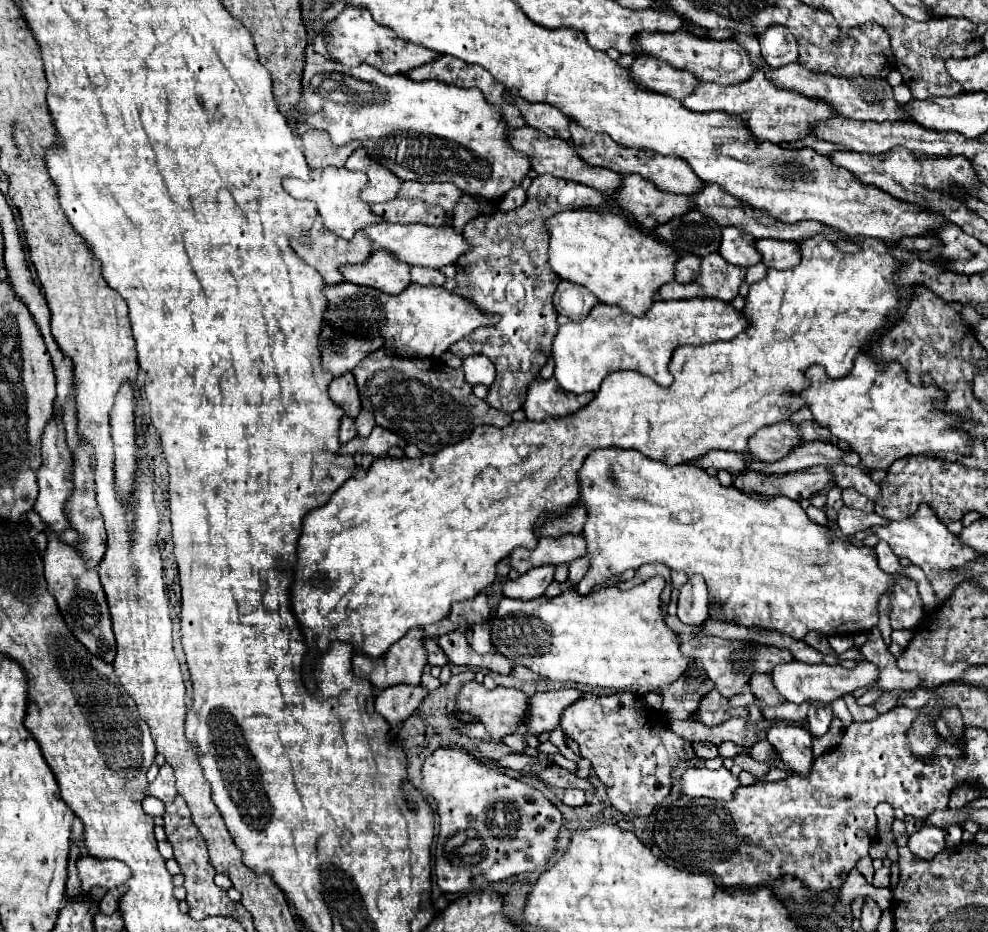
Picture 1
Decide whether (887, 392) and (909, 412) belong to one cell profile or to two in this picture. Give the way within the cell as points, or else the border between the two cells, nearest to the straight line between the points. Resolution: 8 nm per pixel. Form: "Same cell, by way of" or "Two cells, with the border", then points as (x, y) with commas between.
Same cell, by way of (892, 415)

